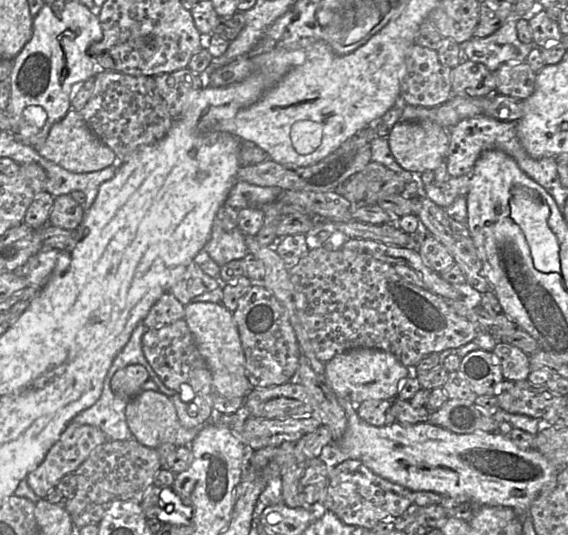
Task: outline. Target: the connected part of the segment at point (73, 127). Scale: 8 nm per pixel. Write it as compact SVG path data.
M73 109L51 127L44 144L34 149L43 158L73 173L95 172L117 163L113 150L91 131L82 115Z

